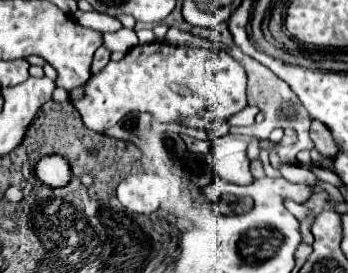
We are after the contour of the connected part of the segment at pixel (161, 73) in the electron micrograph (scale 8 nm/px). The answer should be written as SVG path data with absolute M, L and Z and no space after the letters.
M152 42L135 46L119 62L109 62L85 82L85 96L71 100L71 104L93 132L109 130L129 112L149 112L163 124L207 124L207 130L217 130L247 106L245 86L245 70L225 51L174 48L169 43Z

